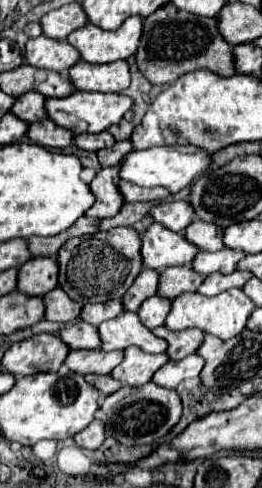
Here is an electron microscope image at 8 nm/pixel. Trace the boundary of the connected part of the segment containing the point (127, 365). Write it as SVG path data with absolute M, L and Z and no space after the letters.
M133 345L131 349L125 349L125 359L111 371L111 377L131 387L139 387L149 383L153 373L159 367L163 367L167 361L169 361L167 353L151 355L151 353L143 353L139 347Z

